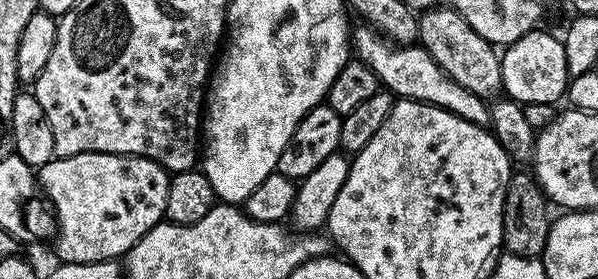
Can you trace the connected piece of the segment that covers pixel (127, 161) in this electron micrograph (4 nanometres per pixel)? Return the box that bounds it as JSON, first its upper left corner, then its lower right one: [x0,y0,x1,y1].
[39,151,170,263]

